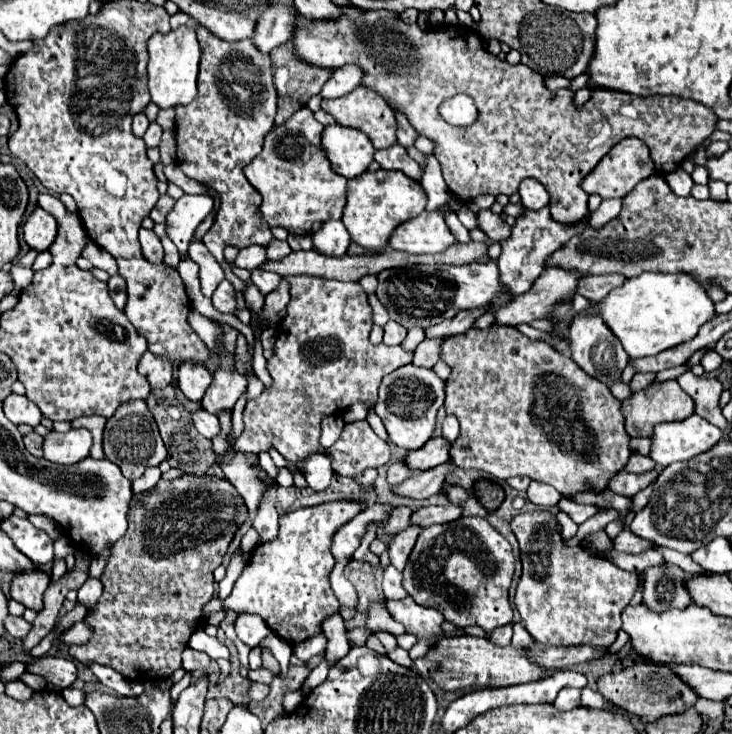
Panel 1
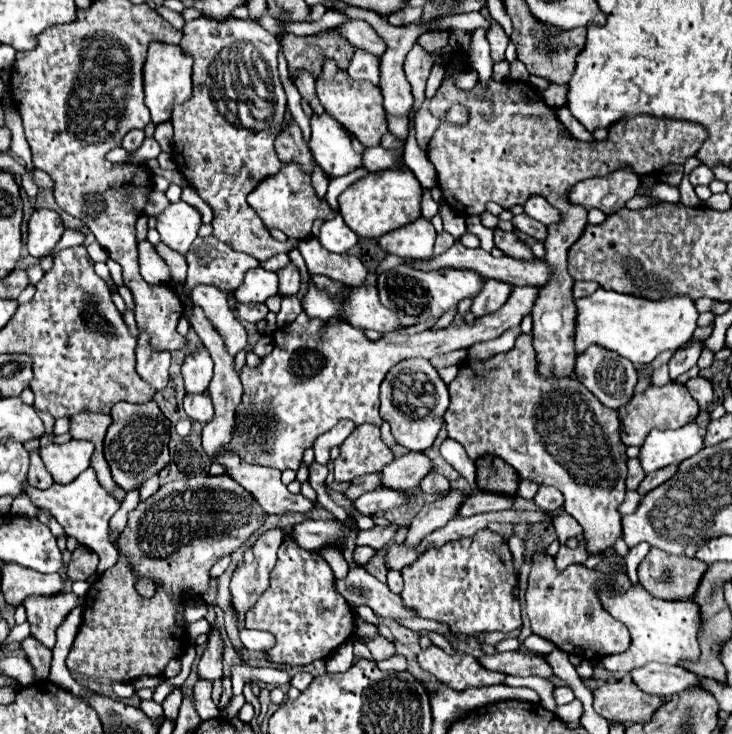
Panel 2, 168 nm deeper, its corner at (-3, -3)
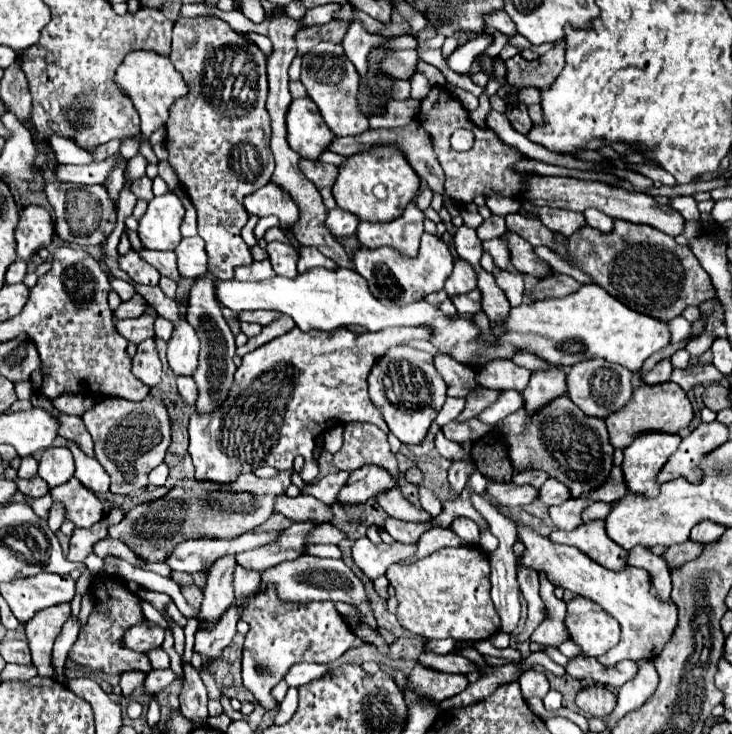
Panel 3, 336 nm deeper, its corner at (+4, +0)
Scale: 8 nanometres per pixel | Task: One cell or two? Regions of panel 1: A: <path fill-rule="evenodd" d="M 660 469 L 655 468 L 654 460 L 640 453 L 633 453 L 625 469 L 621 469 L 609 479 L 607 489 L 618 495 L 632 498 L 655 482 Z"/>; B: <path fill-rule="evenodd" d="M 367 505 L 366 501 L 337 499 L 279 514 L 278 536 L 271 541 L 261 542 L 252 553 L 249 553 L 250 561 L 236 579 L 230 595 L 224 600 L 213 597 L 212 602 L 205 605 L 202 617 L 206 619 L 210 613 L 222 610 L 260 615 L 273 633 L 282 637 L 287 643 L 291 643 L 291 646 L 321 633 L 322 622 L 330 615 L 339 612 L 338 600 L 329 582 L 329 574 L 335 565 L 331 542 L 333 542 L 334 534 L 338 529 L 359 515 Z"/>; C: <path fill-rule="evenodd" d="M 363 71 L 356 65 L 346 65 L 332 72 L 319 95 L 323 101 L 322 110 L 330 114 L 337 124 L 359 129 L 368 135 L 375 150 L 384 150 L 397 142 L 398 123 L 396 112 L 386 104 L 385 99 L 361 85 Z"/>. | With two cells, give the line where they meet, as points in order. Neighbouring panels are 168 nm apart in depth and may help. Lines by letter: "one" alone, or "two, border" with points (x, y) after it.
A: two, border (624, 469), (636, 474), (655, 469)
B: one
C: two, border (360, 85), (341, 96), (323, 100)

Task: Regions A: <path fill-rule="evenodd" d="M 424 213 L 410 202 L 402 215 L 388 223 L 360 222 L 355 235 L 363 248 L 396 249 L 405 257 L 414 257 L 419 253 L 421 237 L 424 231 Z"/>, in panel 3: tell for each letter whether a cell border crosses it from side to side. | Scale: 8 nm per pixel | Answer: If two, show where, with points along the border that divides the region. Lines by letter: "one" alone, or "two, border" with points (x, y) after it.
A: one

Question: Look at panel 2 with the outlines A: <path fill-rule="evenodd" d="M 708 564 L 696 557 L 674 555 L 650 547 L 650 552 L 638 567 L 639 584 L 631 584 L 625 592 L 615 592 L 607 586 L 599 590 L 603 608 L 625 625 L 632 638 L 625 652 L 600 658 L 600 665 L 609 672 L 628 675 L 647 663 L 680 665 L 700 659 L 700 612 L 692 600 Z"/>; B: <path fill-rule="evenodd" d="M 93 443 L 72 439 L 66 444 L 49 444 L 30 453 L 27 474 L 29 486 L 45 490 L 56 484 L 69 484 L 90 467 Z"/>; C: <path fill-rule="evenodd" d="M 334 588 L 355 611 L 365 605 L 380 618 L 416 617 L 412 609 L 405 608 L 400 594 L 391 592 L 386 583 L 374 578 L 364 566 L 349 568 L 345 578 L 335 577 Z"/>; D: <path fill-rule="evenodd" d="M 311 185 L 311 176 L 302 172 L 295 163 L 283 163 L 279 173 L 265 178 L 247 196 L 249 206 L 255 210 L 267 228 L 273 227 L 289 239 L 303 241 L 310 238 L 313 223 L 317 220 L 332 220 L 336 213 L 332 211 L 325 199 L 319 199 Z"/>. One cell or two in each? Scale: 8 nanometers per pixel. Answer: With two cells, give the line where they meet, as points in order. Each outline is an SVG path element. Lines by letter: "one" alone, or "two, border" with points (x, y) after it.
A: two, border (639, 583), (656, 597), (674, 600), (681, 598), (689, 599)
B: two, border (37, 450), (40, 459), (54, 482)
C: one
D: one

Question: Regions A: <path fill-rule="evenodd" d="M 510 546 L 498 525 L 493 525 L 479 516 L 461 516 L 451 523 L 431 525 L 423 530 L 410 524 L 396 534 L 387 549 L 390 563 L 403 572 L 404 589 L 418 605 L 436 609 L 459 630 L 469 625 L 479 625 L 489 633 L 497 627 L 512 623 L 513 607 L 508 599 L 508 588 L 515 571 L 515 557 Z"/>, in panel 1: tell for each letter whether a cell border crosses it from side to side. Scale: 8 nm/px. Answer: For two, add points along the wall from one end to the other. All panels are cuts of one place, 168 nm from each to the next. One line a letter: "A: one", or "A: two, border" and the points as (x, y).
A: two, border (421, 530), (409, 553), (403, 571)

